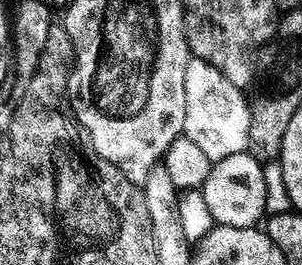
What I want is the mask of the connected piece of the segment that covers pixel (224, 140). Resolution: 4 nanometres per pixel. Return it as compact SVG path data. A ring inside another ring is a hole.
M193 58L187 66L187 118L184 136L203 150L207 158L216 162L231 154L246 151L249 146L250 101L244 98L242 89L221 84L223 74L207 62Z

